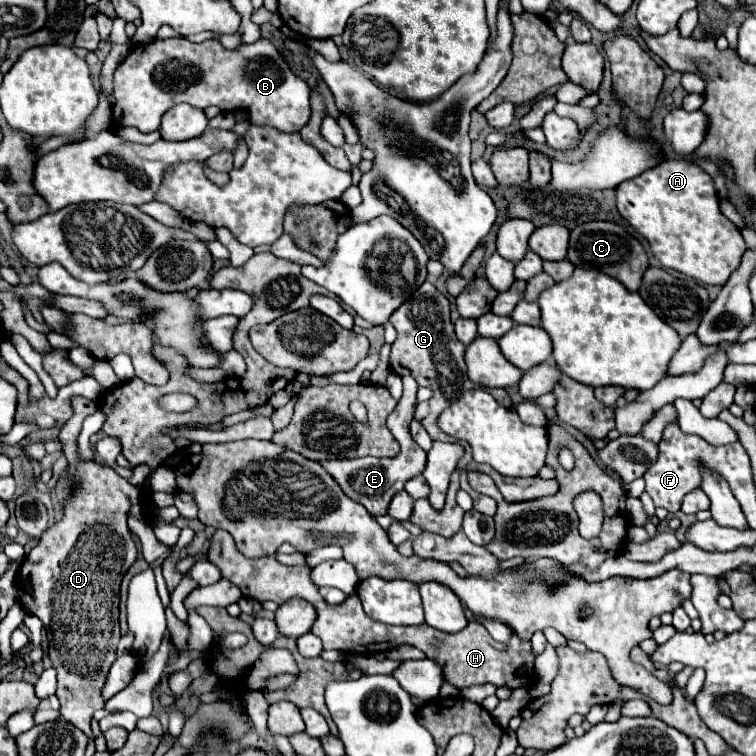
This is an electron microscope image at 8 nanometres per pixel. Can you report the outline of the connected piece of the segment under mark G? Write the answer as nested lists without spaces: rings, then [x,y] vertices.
[[[425,281],[403,305],[391,315],[391,323],[397,329],[397,341],[391,347],[391,371],[397,375],[411,375],[417,385],[425,385],[433,389],[433,399],[427,403],[417,403],[415,419],[427,429],[433,441],[445,441],[445,443],[459,443],[465,450],[463,457],[459,459],[459,465],[467,465],[472,461],[472,451],[470,445],[455,437],[447,437],[439,427],[435,425],[439,413],[451,405],[451,401],[457,401],[463,391],[481,387],[475,385],[467,377],[463,353],[465,345],[457,341],[453,323],[449,319],[449,301],[445,295],[441,295],[433,283]]]

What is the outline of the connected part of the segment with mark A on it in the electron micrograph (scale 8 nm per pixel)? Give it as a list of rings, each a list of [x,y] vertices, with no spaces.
[[[685,159],[663,161],[655,169],[623,181],[617,187],[617,209],[647,239],[653,255],[665,269],[675,269],[701,285],[723,287],[747,249],[739,229],[719,209],[711,175]]]

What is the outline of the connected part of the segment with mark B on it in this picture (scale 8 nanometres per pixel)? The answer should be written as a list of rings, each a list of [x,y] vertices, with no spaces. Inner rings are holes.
[[[183,37],[155,39],[147,45],[133,47],[129,57],[117,67],[113,85],[117,99],[113,105],[115,125],[133,125],[143,133],[159,129],[165,111],[177,103],[189,103],[199,109],[217,105],[221,111],[249,111],[255,125],[271,125],[283,133],[301,131],[311,117],[309,87],[287,67],[279,51],[267,39],[259,39],[253,45],[243,45],[233,51],[223,49],[217,39],[207,39],[203,43],[191,43]]]

